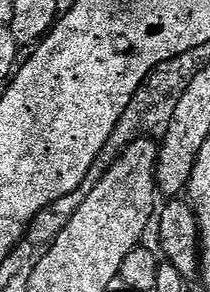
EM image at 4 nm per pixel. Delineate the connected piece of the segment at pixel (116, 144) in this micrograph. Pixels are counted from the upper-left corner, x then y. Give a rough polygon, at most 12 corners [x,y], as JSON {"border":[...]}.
{"border":[[190,54],[161,64],[136,92],[87,176],[51,206],[75,215],[137,139],[143,117],[182,92]]}

